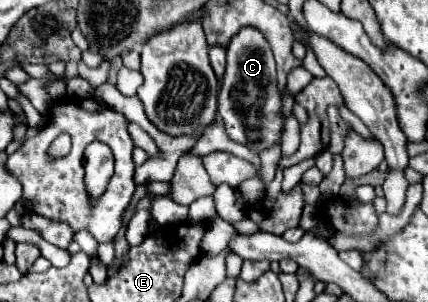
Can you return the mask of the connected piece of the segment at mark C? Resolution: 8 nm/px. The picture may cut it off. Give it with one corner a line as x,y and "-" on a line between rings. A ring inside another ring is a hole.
253,26
241,28
227,46
227,68
219,90
219,116
225,122
225,132
235,142
269,142
265,138
279,138
285,126
273,52
265,34
-
245,122
259,124
247,126

